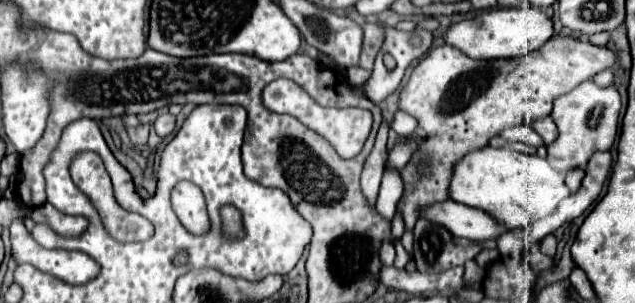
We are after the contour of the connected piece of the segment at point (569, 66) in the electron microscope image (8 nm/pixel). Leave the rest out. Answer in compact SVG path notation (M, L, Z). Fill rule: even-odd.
M555 35L541 49L509 61L477 61L459 53L459 49L451 45L433 47L415 67L399 99L399 109L411 113L419 121L419 133L413 137L417 153L401 169L405 193L397 207L403 213L405 227L413 229L425 207L449 201L449 183L455 165L467 153L487 147L489 139L507 127L525 125L551 115L551 107L557 97L575 89L575 85L593 79L603 69L611 69L617 59L617 53L609 47L599 47L565 35ZM419 155L431 157L431 175L427 179L415 177L415 161Z

